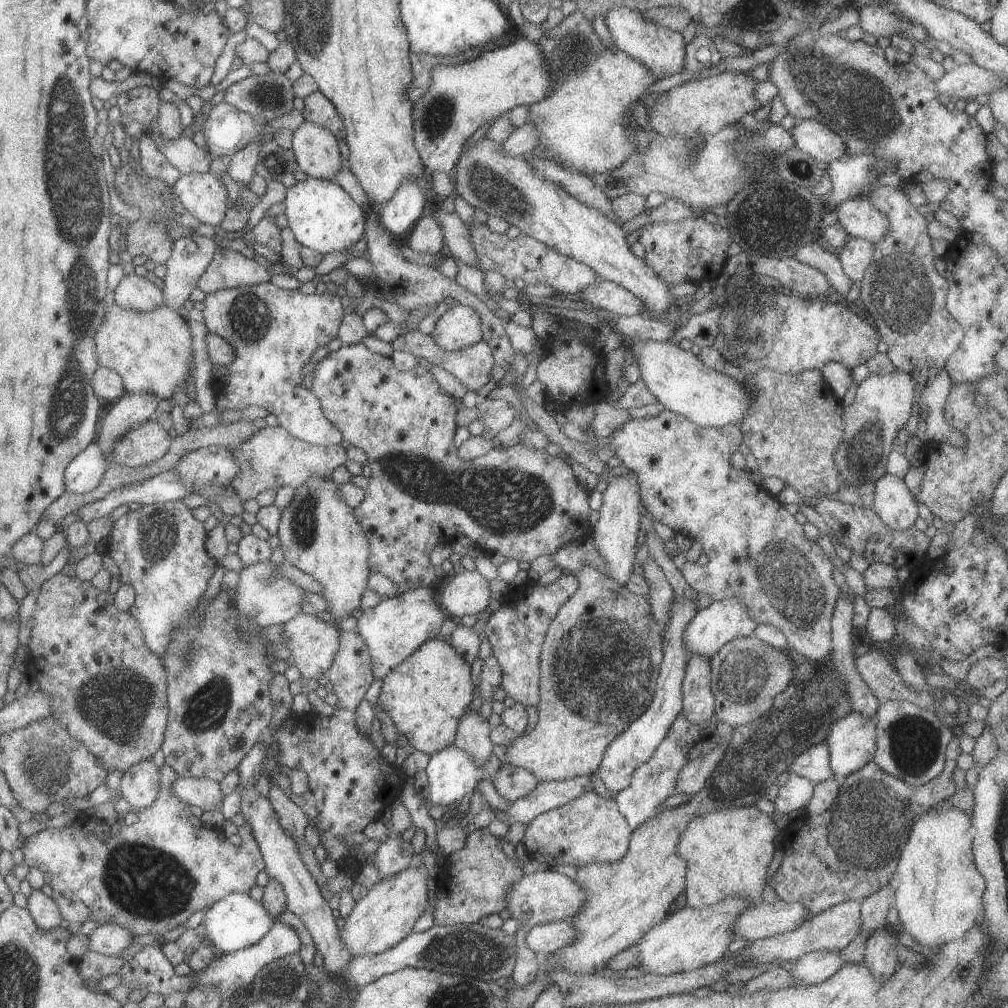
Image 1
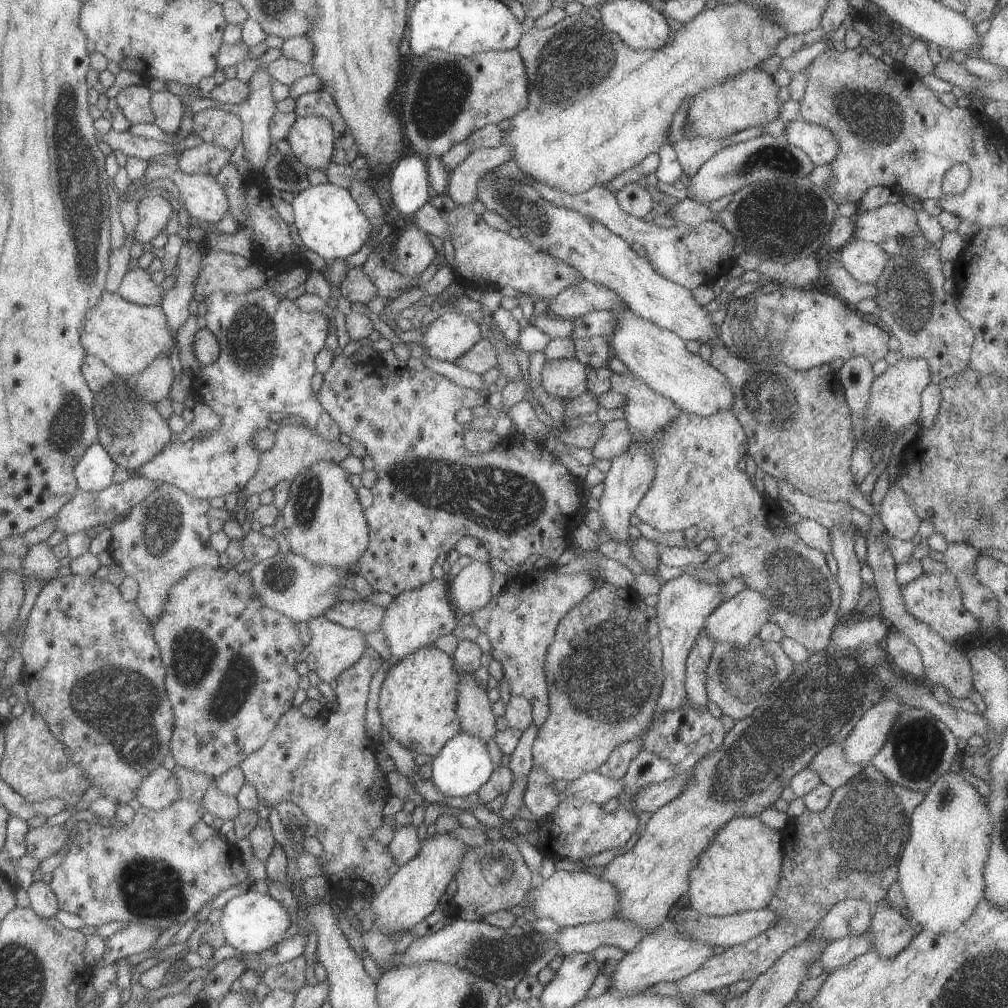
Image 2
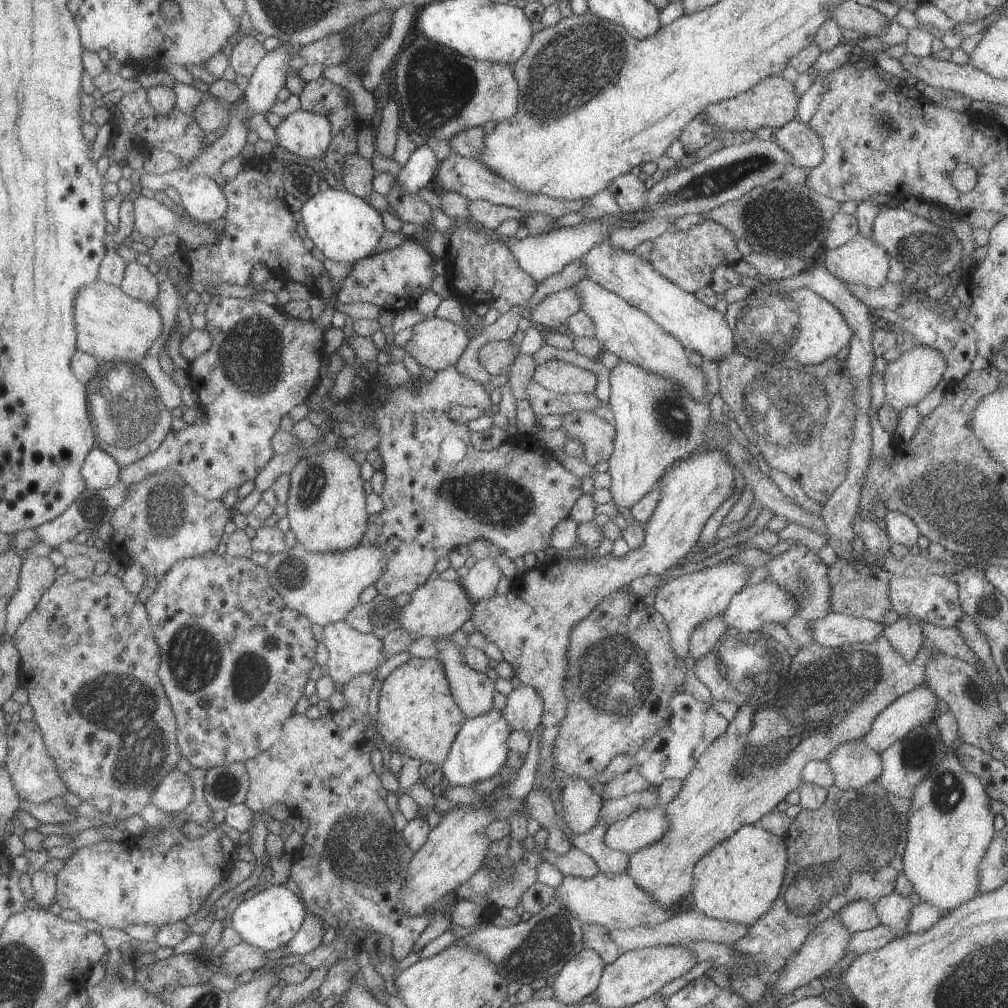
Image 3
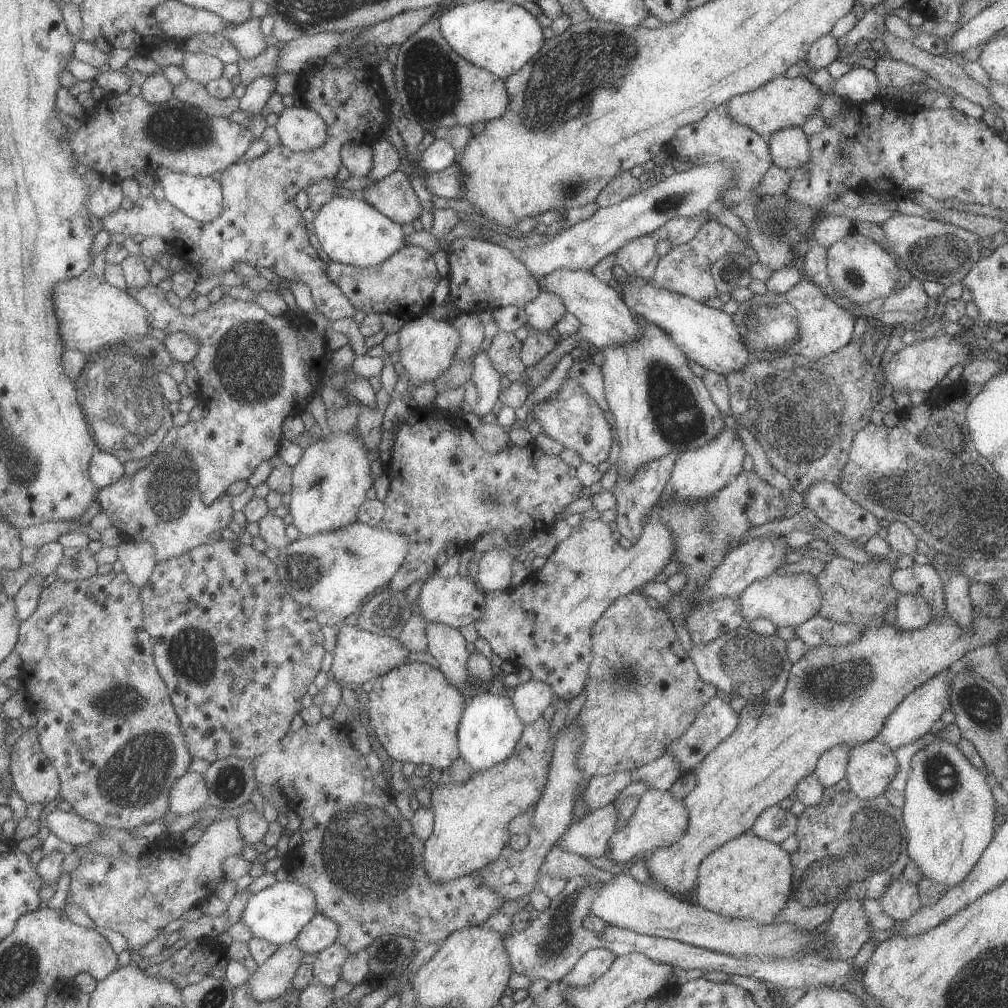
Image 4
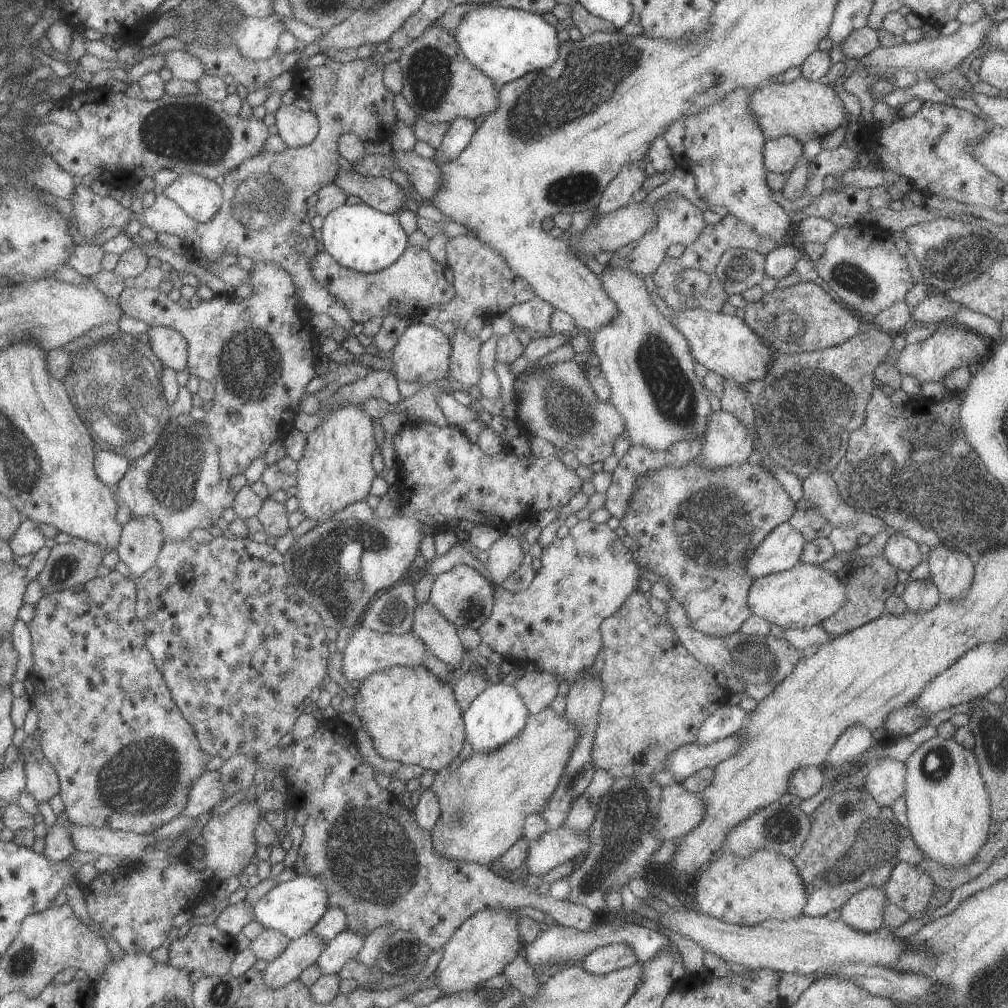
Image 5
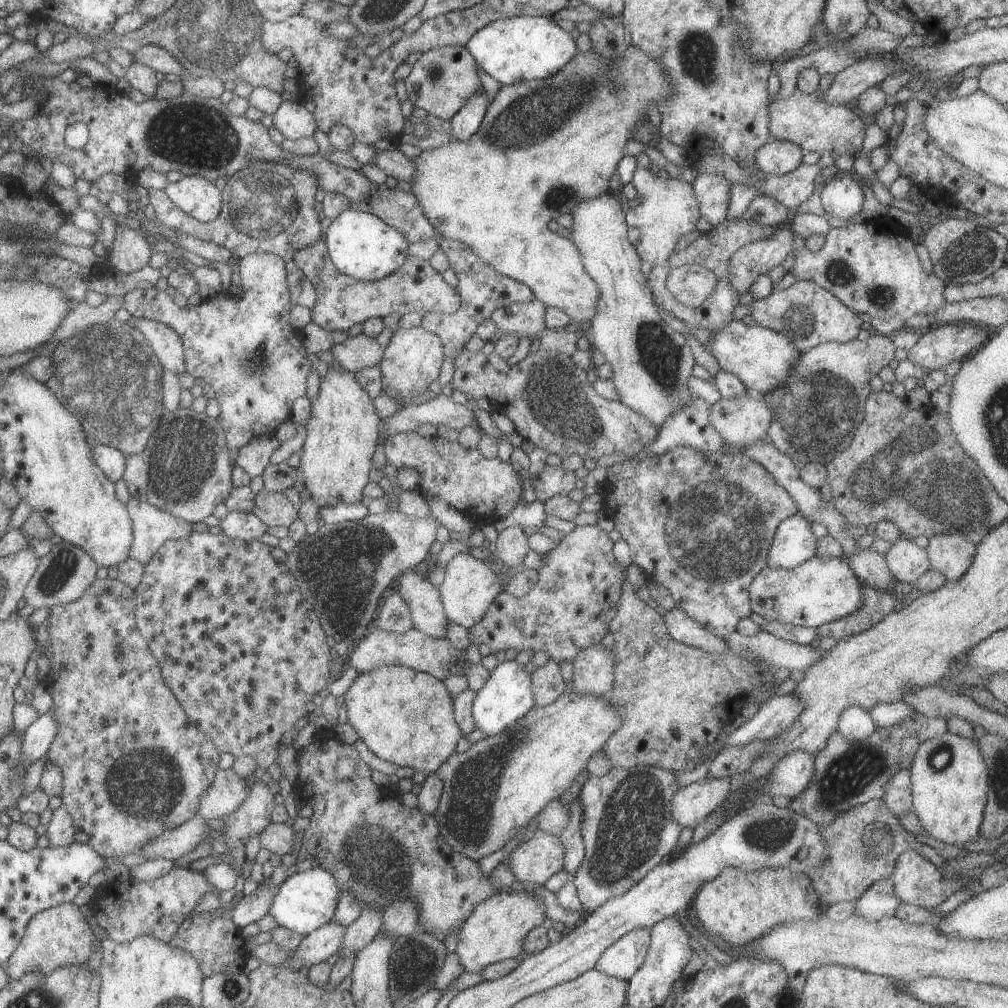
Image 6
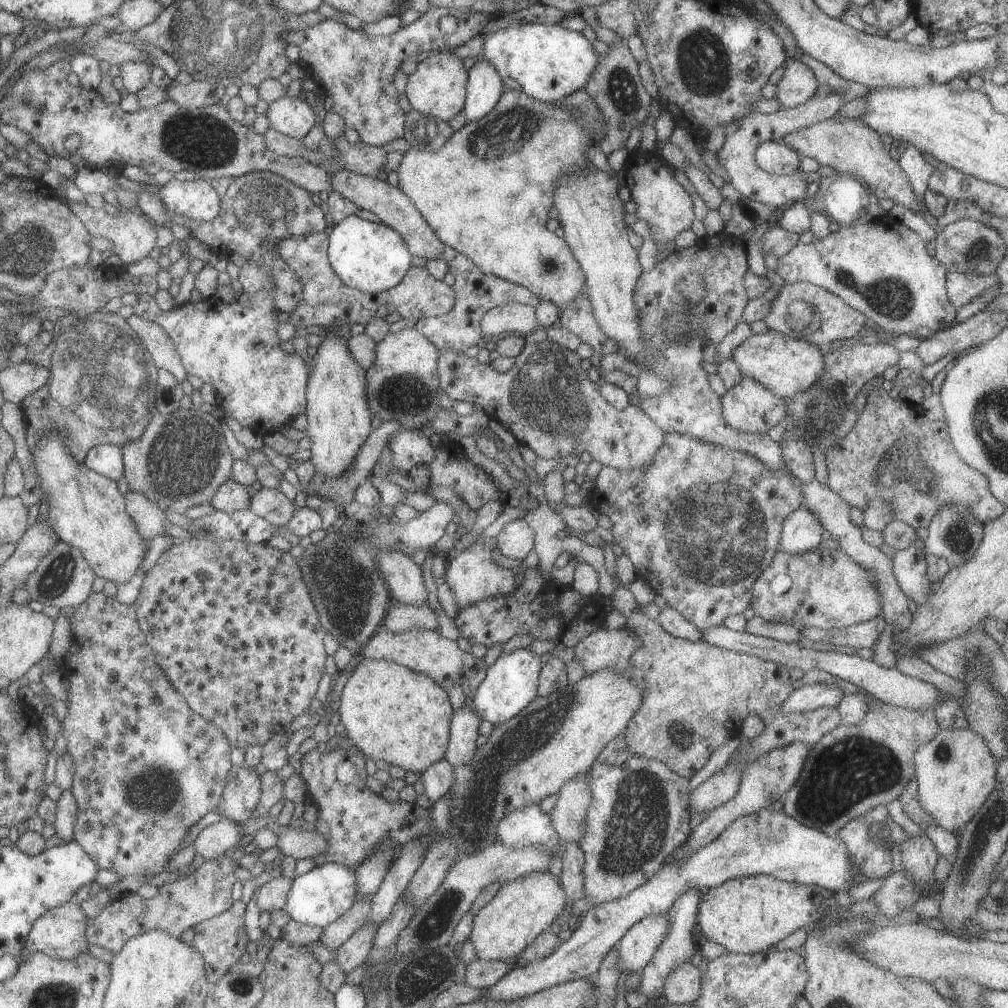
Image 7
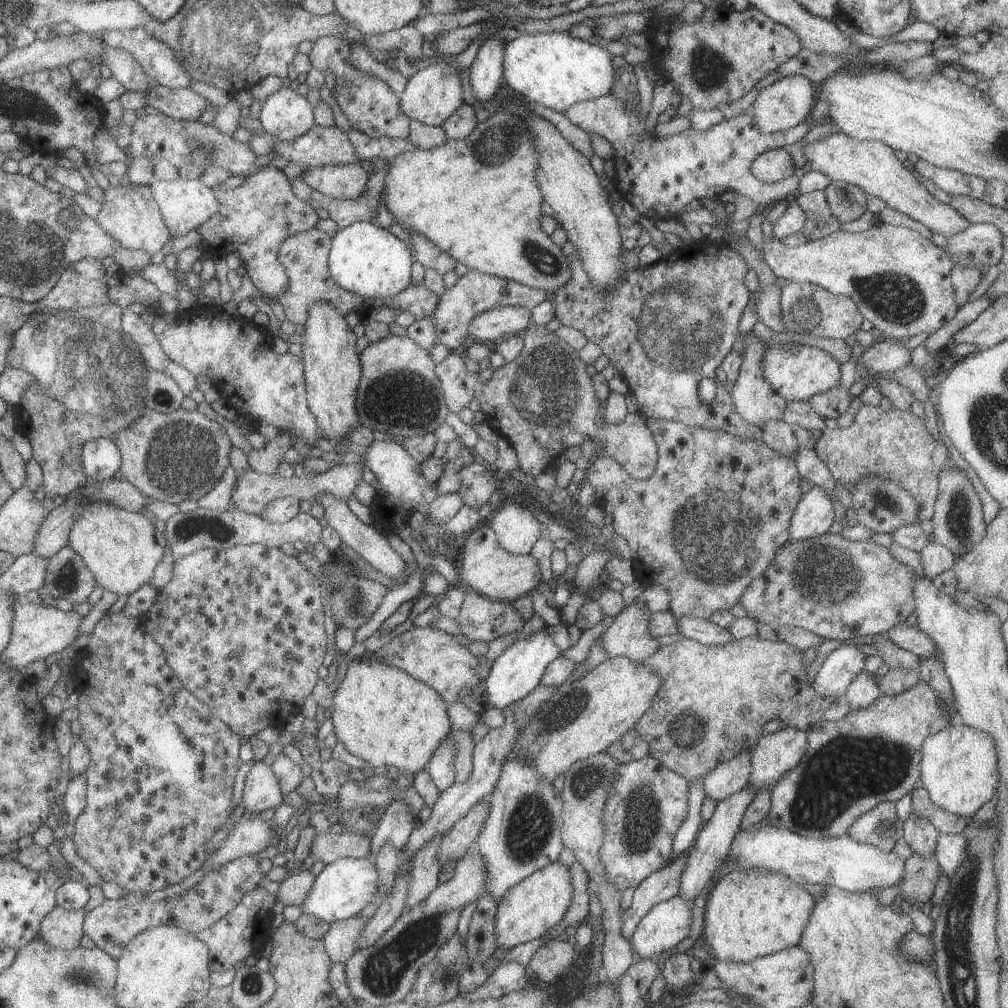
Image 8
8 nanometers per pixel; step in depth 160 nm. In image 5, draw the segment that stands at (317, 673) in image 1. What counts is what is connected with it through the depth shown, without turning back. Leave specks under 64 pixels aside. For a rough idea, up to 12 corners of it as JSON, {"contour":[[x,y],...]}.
{"contour":[[359,625],[342,653],[348,681],[394,665],[422,666],[425,642]]}

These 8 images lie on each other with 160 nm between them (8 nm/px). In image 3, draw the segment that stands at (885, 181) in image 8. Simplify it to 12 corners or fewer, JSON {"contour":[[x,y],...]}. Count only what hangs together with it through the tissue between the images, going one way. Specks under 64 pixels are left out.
{"contour":[[766,77],[704,114],[725,131],[774,130],[796,119],[794,83]]}

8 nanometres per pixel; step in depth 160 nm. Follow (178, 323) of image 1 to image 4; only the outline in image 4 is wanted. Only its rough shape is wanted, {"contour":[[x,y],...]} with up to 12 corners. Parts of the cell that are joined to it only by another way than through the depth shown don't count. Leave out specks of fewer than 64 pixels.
{"contour":[[90,266],[51,297],[66,351],[150,334],[147,310]]}

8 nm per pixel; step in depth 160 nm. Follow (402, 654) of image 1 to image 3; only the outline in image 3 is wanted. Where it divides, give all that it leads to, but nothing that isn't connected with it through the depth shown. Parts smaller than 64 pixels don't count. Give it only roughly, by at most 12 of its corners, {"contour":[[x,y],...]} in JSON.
{"contour":[[439,577],[411,592],[401,627],[415,640],[452,636],[474,601]]}

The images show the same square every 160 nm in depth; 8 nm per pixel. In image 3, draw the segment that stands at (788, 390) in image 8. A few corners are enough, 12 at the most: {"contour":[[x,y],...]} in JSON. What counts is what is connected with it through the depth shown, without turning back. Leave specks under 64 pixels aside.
{"contour":[[609,238],[587,276],[645,312],[687,352],[735,350],[725,314]]}

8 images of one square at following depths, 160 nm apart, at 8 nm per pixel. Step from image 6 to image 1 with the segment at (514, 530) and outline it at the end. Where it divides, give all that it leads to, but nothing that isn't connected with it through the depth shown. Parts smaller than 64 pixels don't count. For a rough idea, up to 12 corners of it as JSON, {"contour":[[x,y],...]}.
{"contour":[[478,571],[447,577],[439,588],[446,616],[471,621],[490,604]]}

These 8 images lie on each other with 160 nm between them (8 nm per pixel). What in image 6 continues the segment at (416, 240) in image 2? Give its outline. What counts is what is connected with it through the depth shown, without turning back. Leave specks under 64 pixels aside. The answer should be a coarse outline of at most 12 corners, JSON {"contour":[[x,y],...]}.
{"contour":[[324,237],[296,266],[316,287],[311,320],[348,331],[374,317],[455,313],[457,287],[418,257],[359,281]]}

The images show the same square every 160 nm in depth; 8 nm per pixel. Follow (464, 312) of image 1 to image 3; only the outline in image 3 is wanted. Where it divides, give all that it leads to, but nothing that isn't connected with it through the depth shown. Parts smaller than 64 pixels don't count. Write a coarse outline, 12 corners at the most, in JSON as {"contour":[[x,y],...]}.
{"contour":[[432,316],[414,325],[404,350],[421,367],[455,366],[465,328]]}

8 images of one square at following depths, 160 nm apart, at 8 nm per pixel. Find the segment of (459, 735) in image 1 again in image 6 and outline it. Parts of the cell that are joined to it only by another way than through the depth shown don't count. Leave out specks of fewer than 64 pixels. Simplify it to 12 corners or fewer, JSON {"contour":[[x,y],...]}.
{"contour":[[415,569],[395,583],[414,628],[444,638],[448,618],[439,587]]}

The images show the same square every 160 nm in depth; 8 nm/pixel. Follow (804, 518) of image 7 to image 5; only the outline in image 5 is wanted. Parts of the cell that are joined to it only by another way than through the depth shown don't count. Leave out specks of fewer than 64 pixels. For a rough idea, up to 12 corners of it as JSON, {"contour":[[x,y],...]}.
{"contour":[[789,522],[758,545],[747,573],[757,579],[801,562],[807,541]]}

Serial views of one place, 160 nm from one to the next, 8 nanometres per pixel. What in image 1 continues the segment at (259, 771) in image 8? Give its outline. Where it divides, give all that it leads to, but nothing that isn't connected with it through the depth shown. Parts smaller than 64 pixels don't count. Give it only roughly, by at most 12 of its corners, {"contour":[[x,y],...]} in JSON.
{"contour":[[140,761],[121,776],[119,792],[133,810],[152,806],[161,770]]}

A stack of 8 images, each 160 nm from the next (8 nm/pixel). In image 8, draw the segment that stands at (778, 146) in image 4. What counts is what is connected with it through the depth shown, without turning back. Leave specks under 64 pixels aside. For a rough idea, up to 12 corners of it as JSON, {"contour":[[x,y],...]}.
{"contour":[[780,147],[759,154],[750,170],[760,182],[792,176],[790,153]]}

